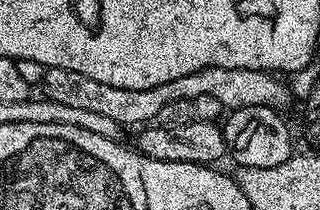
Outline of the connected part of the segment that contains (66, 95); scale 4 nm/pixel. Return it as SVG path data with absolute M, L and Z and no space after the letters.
M47 67L42 93L57 104L69 104L69 108L81 108L89 112L98 112L101 116L109 116L109 120L117 120L124 128L142 127L150 123L170 102L190 100L202 95L213 95L228 110L240 110L246 106L272 106L274 110L286 111L291 102L291 90L274 73L249 68L205 68L201 72L193 72L189 76L181 76L181 80L173 80L169 84L161 84L157 88L130 90L129 88L113 88L109 84L101 84L101 80L92 80L89 76L81 76L81 72L69 72L69 68Z

